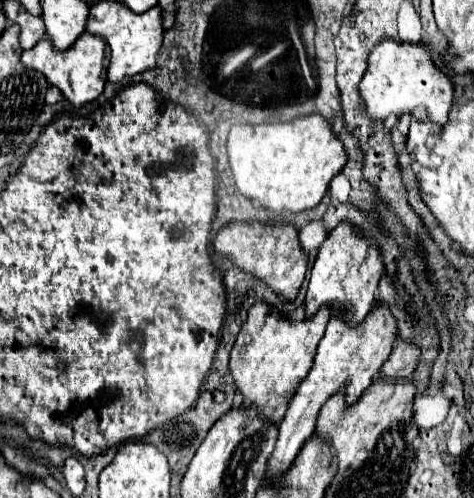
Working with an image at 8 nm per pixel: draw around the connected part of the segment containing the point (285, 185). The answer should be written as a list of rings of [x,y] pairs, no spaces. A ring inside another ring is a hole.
[[[320,113],[296,117],[286,123],[234,125],[226,147],[238,191],[276,213],[296,213],[316,207],[326,195],[332,177],[348,161],[342,141]]]

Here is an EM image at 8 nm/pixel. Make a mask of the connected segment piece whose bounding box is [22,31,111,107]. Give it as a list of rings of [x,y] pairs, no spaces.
[[[84,31],[74,45],[66,51],[52,49],[52,43],[48,39],[38,41],[32,49],[22,53],[22,63],[30,69],[36,69],[46,75],[48,83],[58,87],[62,95],[74,105],[82,107],[88,101],[94,101],[96,97],[102,95],[104,83],[106,83],[106,69],[108,69],[111,57],[111,50],[108,45],[104,45],[102,37],[92,37],[88,31]]]

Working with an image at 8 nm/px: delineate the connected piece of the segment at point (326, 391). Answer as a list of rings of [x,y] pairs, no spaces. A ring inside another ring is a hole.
[[[374,303],[370,309],[370,315],[364,317],[364,321],[360,325],[344,325],[344,321],[340,321],[340,317],[330,317],[326,333],[318,343],[314,365],[312,365],[308,377],[302,381],[296,395],[292,397],[290,407],[288,407],[282,423],[278,425],[276,449],[274,449],[274,453],[268,461],[268,469],[266,469],[268,481],[276,481],[280,475],[284,475],[290,469],[298,451],[302,449],[306,439],[314,433],[316,417],[318,417],[322,405],[338,389],[346,387],[346,403],[352,405],[372,383],[372,377],[374,377],[374,373],[380,371],[380,367],[382,367],[382,375],[390,375],[390,377],[410,377],[414,373],[414,369],[418,367],[418,361],[420,361],[418,345],[408,343],[408,341],[396,343],[396,339],[398,339],[398,325],[386,303]]]

